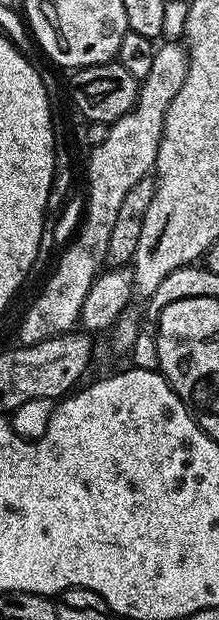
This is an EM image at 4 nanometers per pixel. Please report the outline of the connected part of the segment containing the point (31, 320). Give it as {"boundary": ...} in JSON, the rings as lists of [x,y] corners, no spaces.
{"boundary":[[[178,41],[163,42],[156,50],[148,77],[140,81],[134,108],[109,124],[104,141],[89,152],[90,160],[86,163],[86,220],[79,225],[78,236],[67,245],[66,252],[57,256],[58,264],[56,259],[54,272],[47,277],[34,304],[23,313],[22,324],[18,327],[19,344],[56,338],[66,332],[73,332],[79,326],[84,297],[88,297],[88,289],[92,289],[94,278],[107,262],[108,241],[112,238],[120,204],[136,181],[147,178],[153,172],[168,105],[172,105],[172,97],[180,93],[180,85],[184,85],[187,73],[188,52],[185,46]]]}

